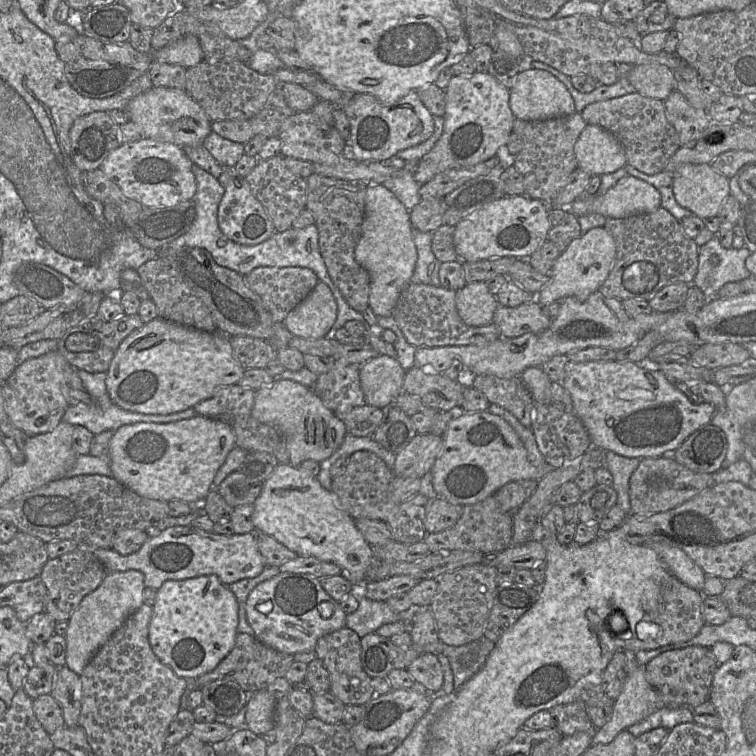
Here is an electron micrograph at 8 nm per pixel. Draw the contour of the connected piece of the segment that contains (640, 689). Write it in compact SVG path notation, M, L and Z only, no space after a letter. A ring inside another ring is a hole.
M638 667L624 681L610 721L594 729L592 745L612 742L619 733L662 708L661 696L646 680L644 667Z

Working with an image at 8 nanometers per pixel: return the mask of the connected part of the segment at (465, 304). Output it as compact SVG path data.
M485 282L467 283L456 291L455 305L461 320L468 326L481 327L493 323L499 304Z

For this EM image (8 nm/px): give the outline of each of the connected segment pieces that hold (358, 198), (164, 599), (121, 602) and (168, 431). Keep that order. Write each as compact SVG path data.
M313 173L307 179L305 209L315 218L319 235L319 250L329 277L348 305L363 313L369 307L370 276L354 257L364 219L368 186L363 183L326 177Z
M216 575L168 580L157 590L152 607L148 633L151 649L178 677L196 679L215 669L235 646L238 608L234 593Z
M137 570L108 572L99 587L83 598L68 620L65 665L80 675L94 654L143 603L144 575Z
M201 415L169 422L139 422L114 430L108 445L113 478L141 497L201 503L228 453L235 447L231 425Z

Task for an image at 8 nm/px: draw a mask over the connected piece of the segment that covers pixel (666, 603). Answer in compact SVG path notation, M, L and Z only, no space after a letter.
M670 576L667 584L662 588L661 600L657 610L644 615L642 621L637 624L637 637L631 637L629 629L615 635L618 639L621 639L622 649L620 650L631 650L636 653L639 650L656 649L692 639L705 624L702 612L703 599L704 596L701 592L688 587L675 576Z

